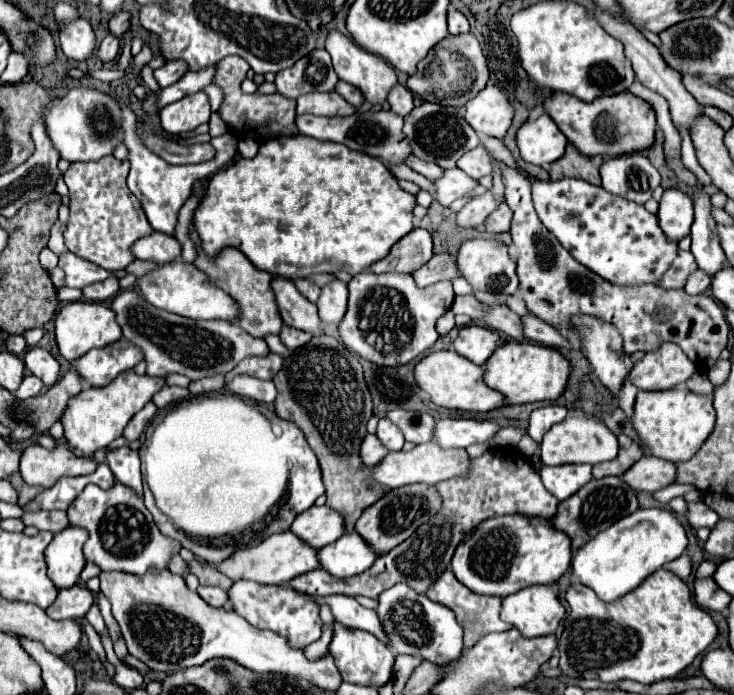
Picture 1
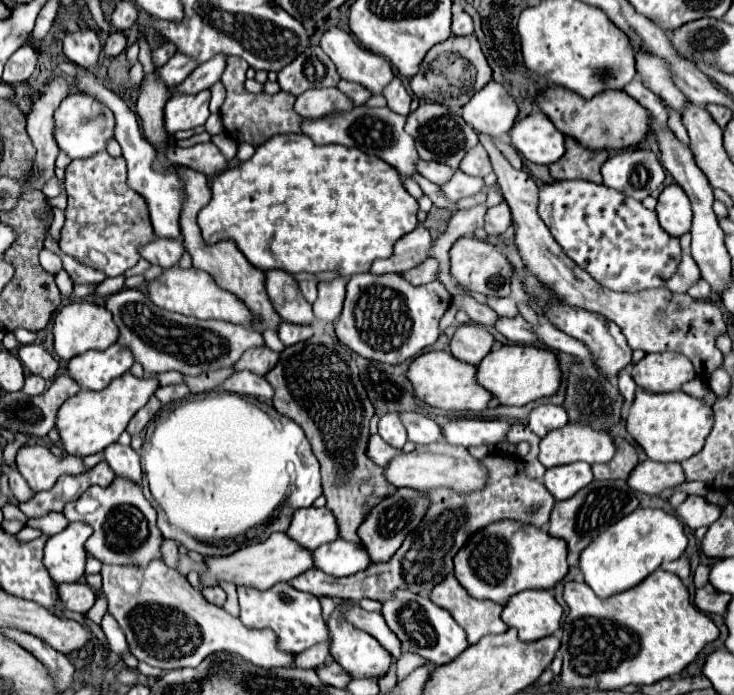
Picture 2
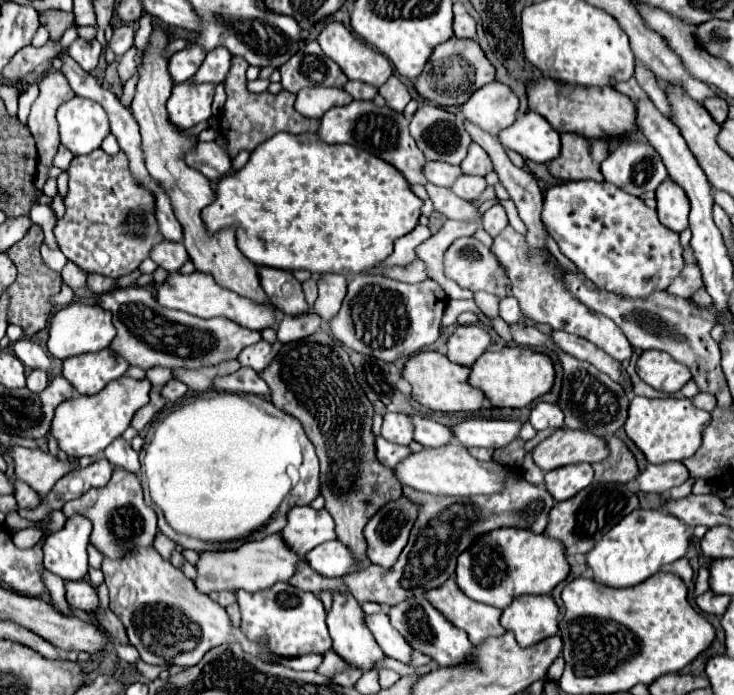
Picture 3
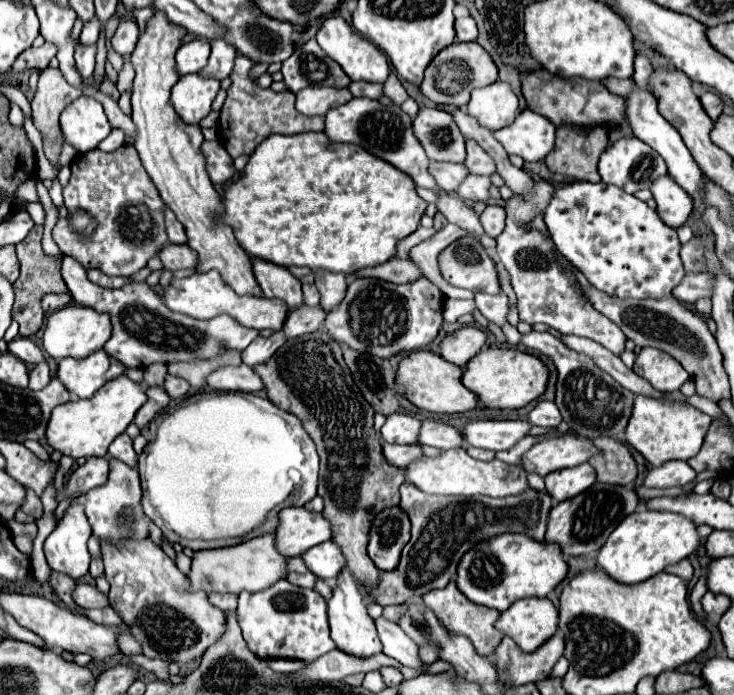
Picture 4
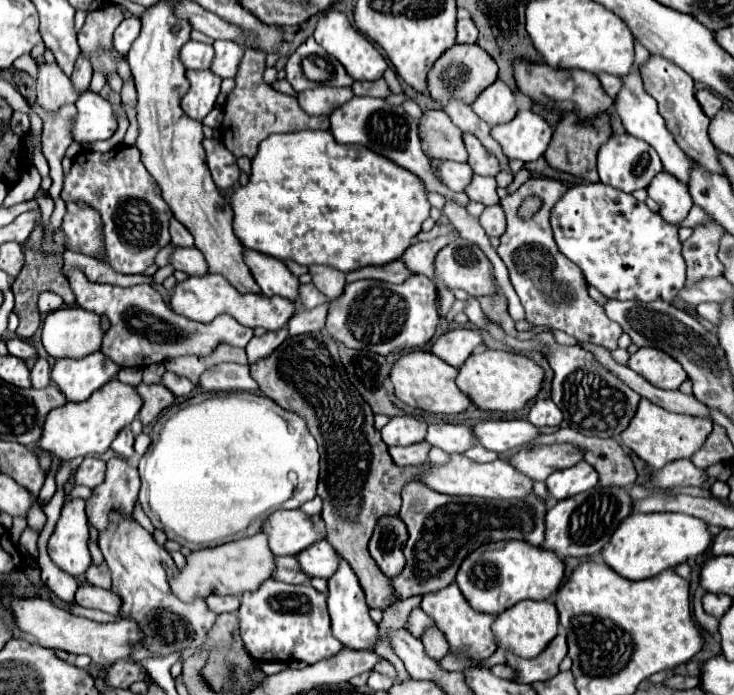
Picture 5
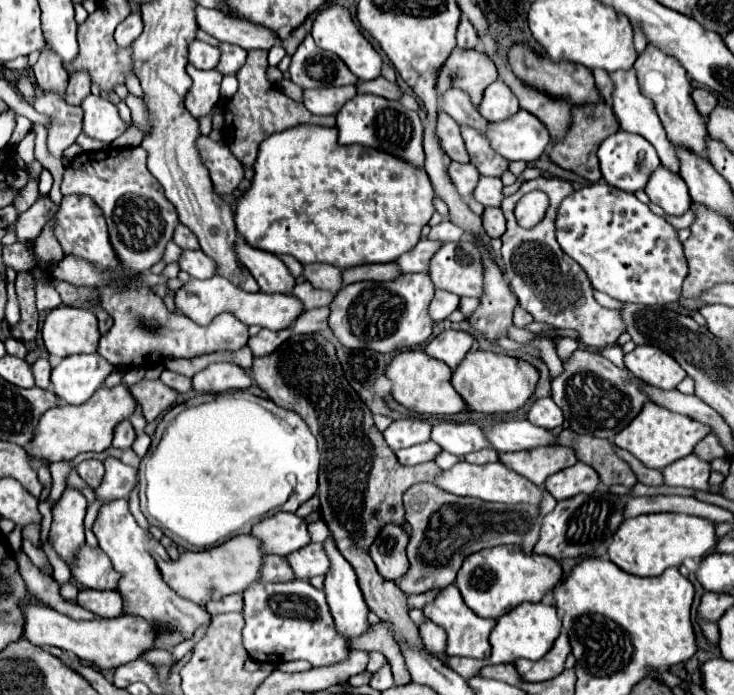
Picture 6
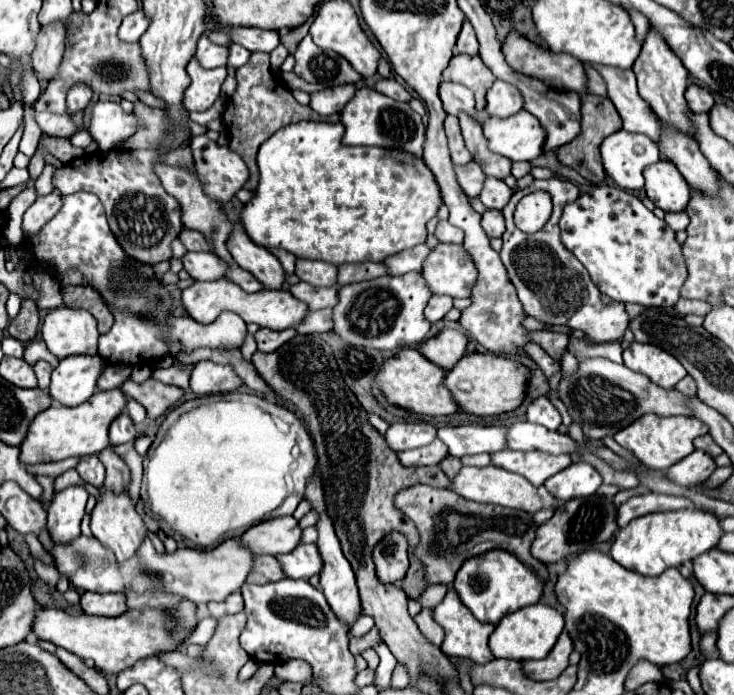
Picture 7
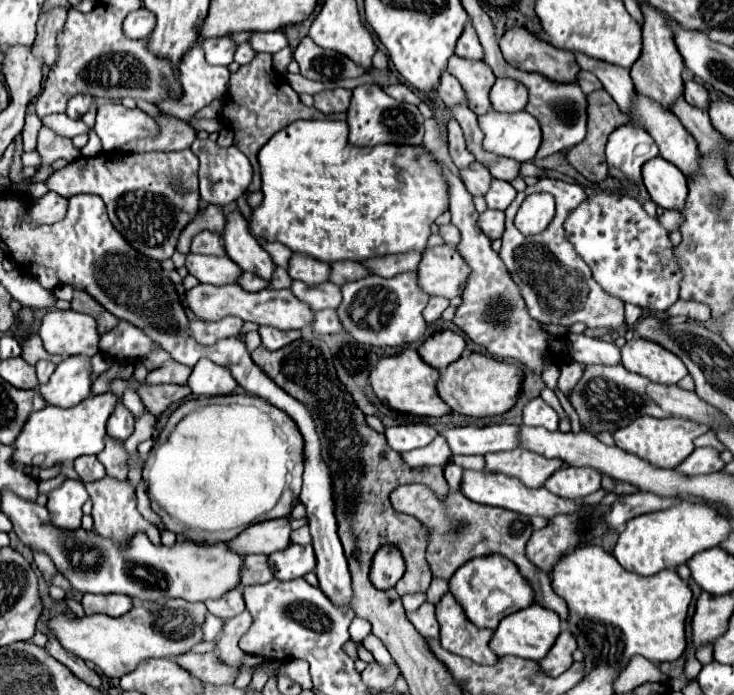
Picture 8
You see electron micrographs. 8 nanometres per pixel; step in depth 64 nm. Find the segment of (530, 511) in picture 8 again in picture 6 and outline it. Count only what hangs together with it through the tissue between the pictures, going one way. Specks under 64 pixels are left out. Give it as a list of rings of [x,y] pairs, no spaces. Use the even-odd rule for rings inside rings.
[[[460,460],[454,468],[442,472],[442,476],[436,480],[436,486],[440,486],[442,490],[446,490],[450,494],[456,494],[456,496],[472,496],[472,498],[480,498],[484,502],[504,502],[504,504],[532,504],[532,506],[540,506],[540,502],[544,498],[544,490],[540,486],[536,486],[528,478],[524,478],[524,476],[508,470],[500,462],[476,466],[476,464],[468,464],[464,460]]]

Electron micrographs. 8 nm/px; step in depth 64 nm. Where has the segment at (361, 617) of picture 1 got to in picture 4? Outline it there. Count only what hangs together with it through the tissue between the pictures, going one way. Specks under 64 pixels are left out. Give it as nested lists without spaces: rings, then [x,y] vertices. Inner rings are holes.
[[[378,618],[376,620],[376,630],[378,630],[378,636],[382,640],[384,654],[392,656],[394,660],[398,660],[406,668],[420,670],[422,674],[426,672],[428,664],[424,664],[420,660],[418,644],[412,638],[408,638],[398,624],[394,624],[394,622],[386,620],[386,618]]]

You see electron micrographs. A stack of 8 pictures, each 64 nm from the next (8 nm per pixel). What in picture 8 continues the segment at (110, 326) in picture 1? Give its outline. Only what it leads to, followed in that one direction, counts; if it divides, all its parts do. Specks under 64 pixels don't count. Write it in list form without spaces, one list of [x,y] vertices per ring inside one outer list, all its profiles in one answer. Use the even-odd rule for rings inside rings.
[[[50,310],[38,328],[44,348],[62,356],[94,356],[98,352],[96,320],[74,310]]]

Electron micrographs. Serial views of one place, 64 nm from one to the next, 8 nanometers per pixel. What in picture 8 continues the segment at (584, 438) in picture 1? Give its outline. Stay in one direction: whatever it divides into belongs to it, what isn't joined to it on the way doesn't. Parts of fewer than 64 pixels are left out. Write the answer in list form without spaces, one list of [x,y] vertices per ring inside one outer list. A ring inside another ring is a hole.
[[[522,448],[488,454],[484,456],[484,462],[486,472],[502,472],[506,476],[520,478],[522,484],[526,484],[528,488],[540,488],[546,482],[546,478],[550,478],[562,466],[562,462],[556,458],[550,460]]]

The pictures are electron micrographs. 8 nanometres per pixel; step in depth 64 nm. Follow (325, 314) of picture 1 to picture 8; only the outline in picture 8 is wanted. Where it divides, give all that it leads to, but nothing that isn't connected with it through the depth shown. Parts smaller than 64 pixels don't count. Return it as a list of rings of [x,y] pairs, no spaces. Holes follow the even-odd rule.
[[[294,252],[288,262],[288,274],[292,280],[302,280],[304,284],[316,286],[328,280],[330,266],[320,260],[312,260],[312,256],[300,256]]]

